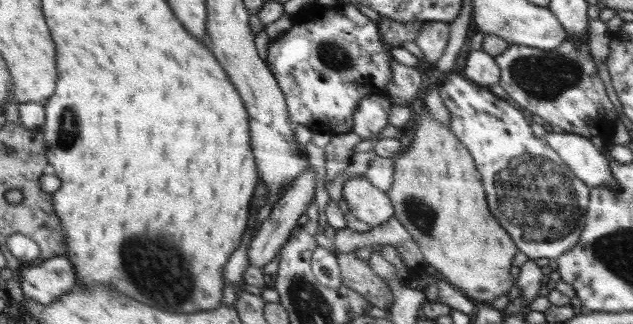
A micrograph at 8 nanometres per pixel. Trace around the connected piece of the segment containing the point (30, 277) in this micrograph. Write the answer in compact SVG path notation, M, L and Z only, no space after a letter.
M64 256L45 260L39 266L23 267L17 273L24 296L39 304L57 302L76 286L73 264Z

